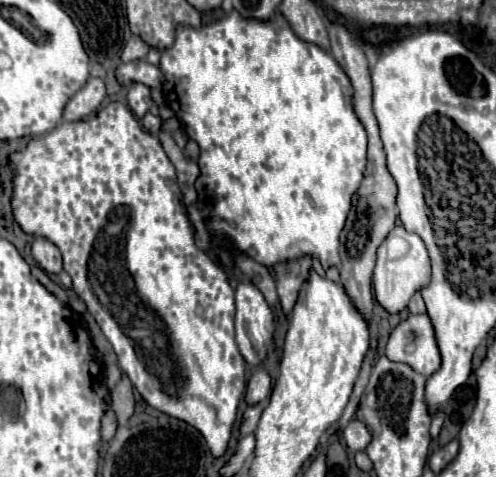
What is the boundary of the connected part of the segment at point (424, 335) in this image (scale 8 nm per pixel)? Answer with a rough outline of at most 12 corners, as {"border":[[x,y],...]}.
{"border":[[428,315],[390,333],[390,361],[430,377],[440,351]]}

